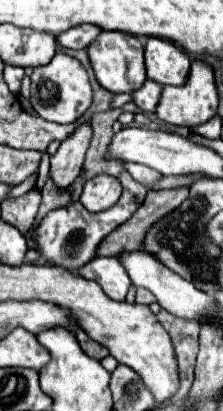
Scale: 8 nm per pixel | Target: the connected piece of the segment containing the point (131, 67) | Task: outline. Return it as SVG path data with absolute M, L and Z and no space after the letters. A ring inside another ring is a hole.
M101 32L101 36L97 36L91 42L91 46L87 48L87 54L89 54L89 62L91 62L91 68L95 72L99 86L113 94L119 94L119 92L131 94L137 88L141 88L143 82L147 80L145 60L143 60L143 44L139 42L139 38L135 38L131 34Z

